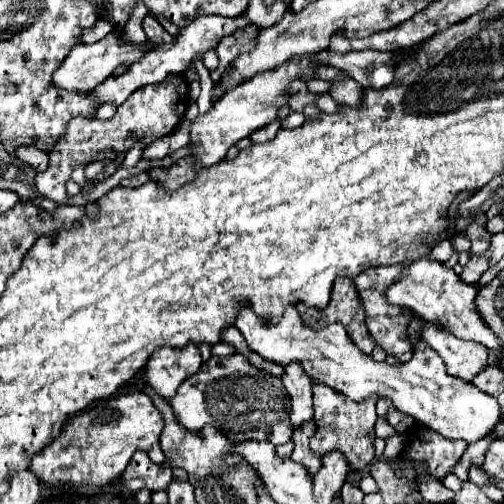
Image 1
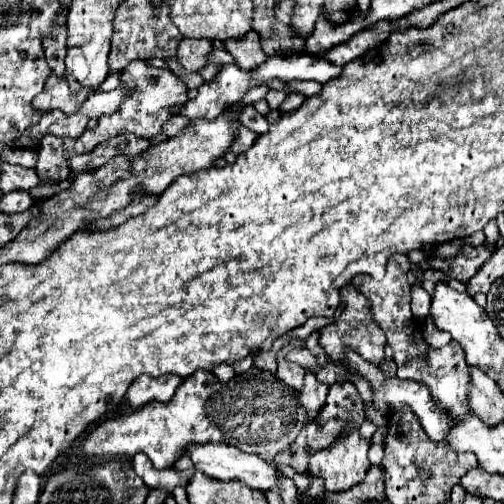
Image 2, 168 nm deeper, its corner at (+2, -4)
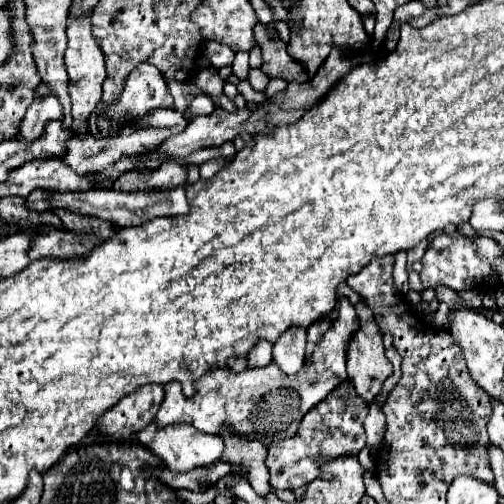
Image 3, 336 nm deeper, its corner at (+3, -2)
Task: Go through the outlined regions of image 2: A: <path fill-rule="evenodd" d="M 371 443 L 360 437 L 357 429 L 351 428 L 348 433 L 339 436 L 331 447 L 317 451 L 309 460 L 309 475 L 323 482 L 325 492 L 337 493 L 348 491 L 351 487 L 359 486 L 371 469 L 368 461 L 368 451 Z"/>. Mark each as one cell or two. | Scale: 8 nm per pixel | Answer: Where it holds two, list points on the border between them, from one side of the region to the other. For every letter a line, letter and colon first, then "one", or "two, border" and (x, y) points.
A: one

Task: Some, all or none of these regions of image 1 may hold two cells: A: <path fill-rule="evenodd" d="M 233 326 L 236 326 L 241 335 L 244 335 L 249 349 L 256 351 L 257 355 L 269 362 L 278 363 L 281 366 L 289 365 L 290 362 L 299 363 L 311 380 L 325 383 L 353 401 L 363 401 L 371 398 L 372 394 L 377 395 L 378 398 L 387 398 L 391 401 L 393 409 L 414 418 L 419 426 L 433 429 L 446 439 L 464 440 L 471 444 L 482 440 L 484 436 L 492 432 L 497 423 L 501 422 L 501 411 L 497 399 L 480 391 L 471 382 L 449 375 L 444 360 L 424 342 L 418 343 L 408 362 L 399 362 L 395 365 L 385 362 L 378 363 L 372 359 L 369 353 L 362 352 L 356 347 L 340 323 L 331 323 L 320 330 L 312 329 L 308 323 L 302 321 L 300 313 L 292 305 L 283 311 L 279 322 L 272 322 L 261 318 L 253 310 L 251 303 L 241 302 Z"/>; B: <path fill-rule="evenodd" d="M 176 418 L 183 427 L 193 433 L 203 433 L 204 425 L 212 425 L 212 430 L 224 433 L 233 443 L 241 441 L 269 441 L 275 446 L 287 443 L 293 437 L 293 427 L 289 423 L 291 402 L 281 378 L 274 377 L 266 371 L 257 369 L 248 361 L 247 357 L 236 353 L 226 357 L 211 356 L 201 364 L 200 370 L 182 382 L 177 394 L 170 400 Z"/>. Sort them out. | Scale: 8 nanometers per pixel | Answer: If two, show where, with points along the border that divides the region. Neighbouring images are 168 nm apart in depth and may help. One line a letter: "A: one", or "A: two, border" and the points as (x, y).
A: one
B: one

